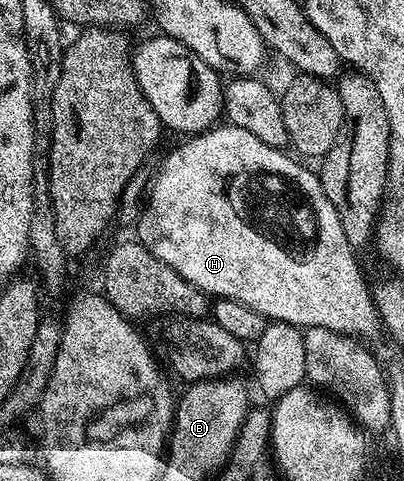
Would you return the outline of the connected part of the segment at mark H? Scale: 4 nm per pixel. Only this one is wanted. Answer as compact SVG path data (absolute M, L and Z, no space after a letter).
M230 123L220 124L202 133L197 133L186 138L187 141L180 149L175 149L163 161L163 166L156 171L155 177L150 178L149 188L145 193L145 200L137 213L139 221L139 244L147 248L161 263L173 267L177 275L181 275L195 285L202 293L218 299L237 299L237 303L245 303L245 307L253 307L253 311L261 311L261 315L268 322L283 321L287 325L297 325L304 330L313 327L331 329L340 335L356 335L355 333L367 333L374 325L377 325L377 310L375 301L371 297L371 289L365 278L359 274L359 265L355 262L353 243L345 235L345 227L341 227L341 219L329 203L325 191L321 187L318 176L311 173L290 152L269 147L269 143L261 143L257 135L249 135L249 131L241 131L241 127Z

